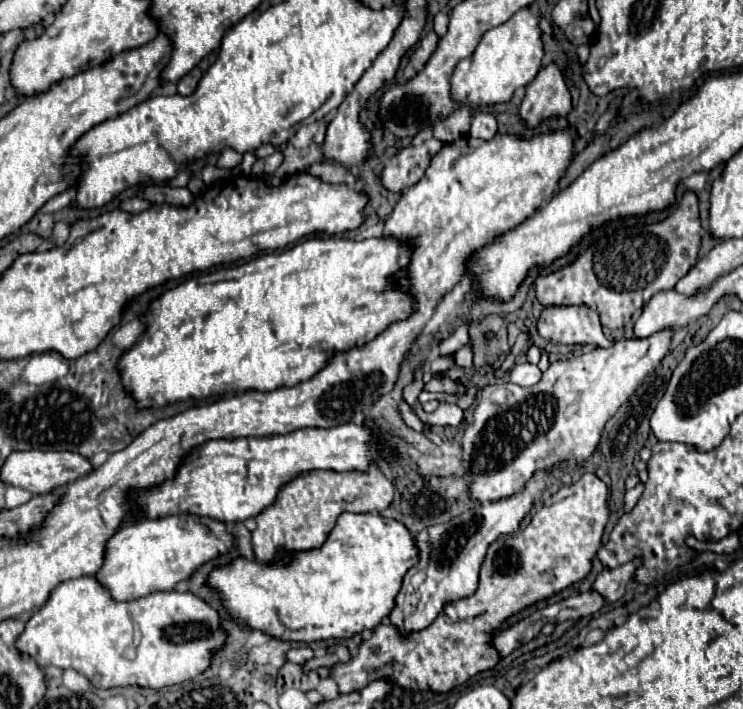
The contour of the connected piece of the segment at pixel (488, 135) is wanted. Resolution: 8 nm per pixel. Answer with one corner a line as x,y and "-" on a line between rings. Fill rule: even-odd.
479,112
473,116
473,122
471,122
471,130
469,134
473,138
483,138
483,140
491,140
497,132
497,120
493,114
487,114
487,112

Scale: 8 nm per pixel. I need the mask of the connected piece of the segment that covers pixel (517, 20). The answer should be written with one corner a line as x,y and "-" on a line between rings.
523,8
505,24
489,30
481,38
477,50
469,58
461,60
453,72
451,92
455,102
491,106
511,100
513,92
519,86
527,86
537,76
545,56
545,44
541,38
539,20
541,20
539,12

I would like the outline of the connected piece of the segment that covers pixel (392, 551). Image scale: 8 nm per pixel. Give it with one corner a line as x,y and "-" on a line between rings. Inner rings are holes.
343,512
335,524
335,530
319,550
295,554
289,564
273,562
271,566
261,566
259,562
239,558
223,568
215,568
209,576
209,584
221,592
223,604
231,616
253,630
263,630
275,638
295,642
351,638
363,630
373,630
391,614
403,576
409,568
417,566
417,562
419,548
415,536
405,524
393,518
383,518
381,514

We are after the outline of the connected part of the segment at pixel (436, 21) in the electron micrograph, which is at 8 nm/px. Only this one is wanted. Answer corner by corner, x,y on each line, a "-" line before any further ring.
438,13
433,18
433,30
439,37
446,34
449,24
449,16
444,13

